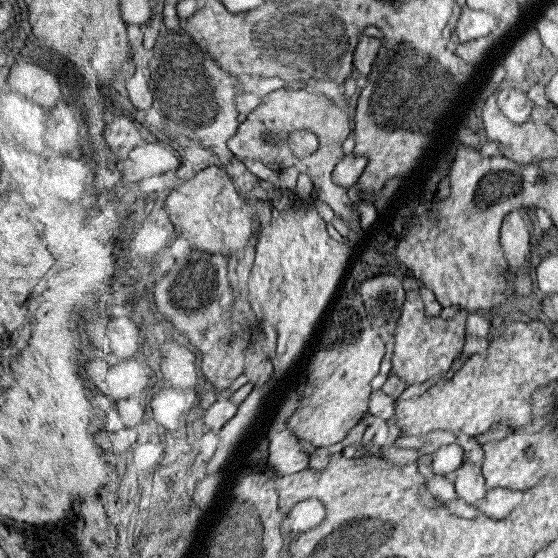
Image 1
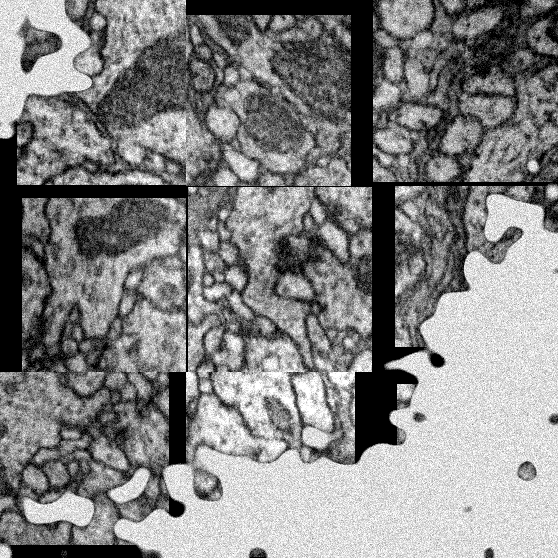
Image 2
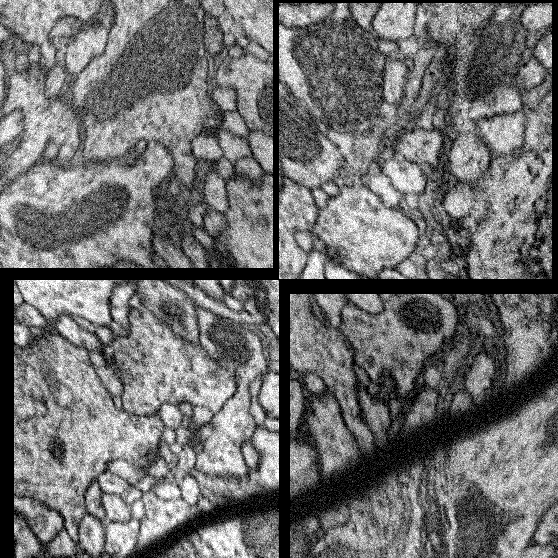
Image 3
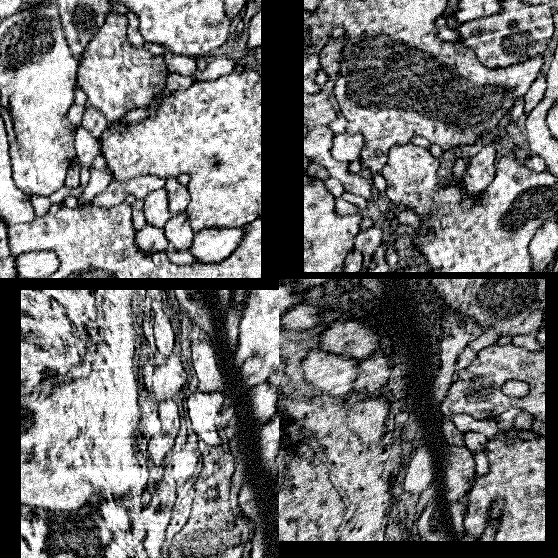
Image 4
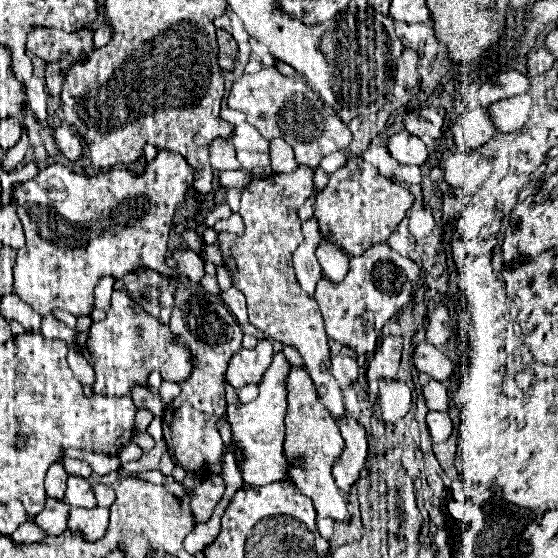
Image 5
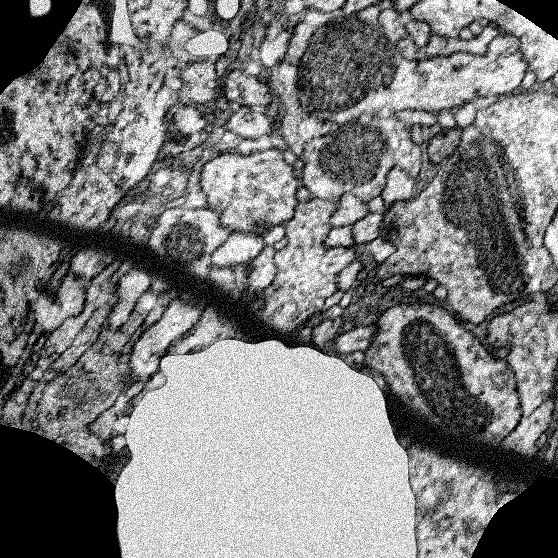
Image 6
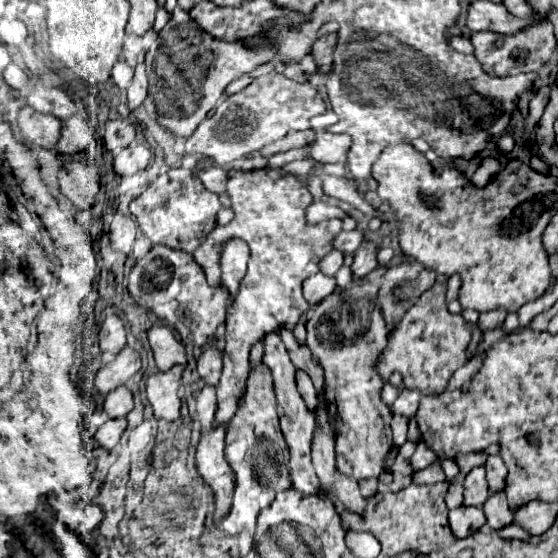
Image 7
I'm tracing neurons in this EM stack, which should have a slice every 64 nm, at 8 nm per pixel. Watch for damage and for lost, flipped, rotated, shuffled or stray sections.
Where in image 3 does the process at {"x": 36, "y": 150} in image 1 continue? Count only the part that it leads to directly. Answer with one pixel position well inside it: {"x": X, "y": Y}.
{"x": 503, "y": 135}

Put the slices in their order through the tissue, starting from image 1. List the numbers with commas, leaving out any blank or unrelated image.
1, 4, 7, 5, 3, 6, 2

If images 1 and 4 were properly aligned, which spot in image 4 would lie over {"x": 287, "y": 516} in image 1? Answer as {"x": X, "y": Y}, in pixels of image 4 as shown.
{"x": 14, "y": 266}

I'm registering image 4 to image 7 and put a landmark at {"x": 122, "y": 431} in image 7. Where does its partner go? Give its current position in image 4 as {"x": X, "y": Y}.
{"x": 174, "y": 450}

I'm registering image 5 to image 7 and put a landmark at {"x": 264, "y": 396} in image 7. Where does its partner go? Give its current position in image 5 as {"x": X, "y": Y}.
{"x": 299, "y": 403}

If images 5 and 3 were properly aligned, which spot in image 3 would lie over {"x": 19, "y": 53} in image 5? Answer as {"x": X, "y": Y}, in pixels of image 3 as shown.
{"x": 46, "y": 39}

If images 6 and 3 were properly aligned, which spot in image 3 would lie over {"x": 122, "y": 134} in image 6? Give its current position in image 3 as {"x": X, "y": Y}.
{"x": 508, "y": 256}

